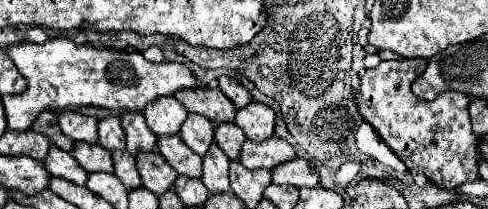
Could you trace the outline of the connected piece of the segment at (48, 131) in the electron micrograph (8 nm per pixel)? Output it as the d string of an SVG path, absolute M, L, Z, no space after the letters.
M43 111L37 119L35 119L35 123L33 123L33 127L31 127L33 131L37 131L37 133L43 133L43 135L47 135L51 141L53 141L53 145L57 145L59 149L63 149L63 151L71 151L73 149L73 141L71 139L67 139L61 131L59 131L59 123L57 123L57 115L55 113L51 113L51 111Z

